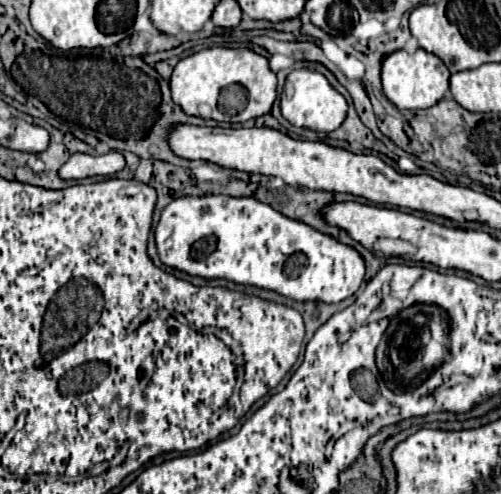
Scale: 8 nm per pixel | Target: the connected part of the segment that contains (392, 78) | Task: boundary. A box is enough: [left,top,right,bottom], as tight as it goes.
[381,48,449,108]

